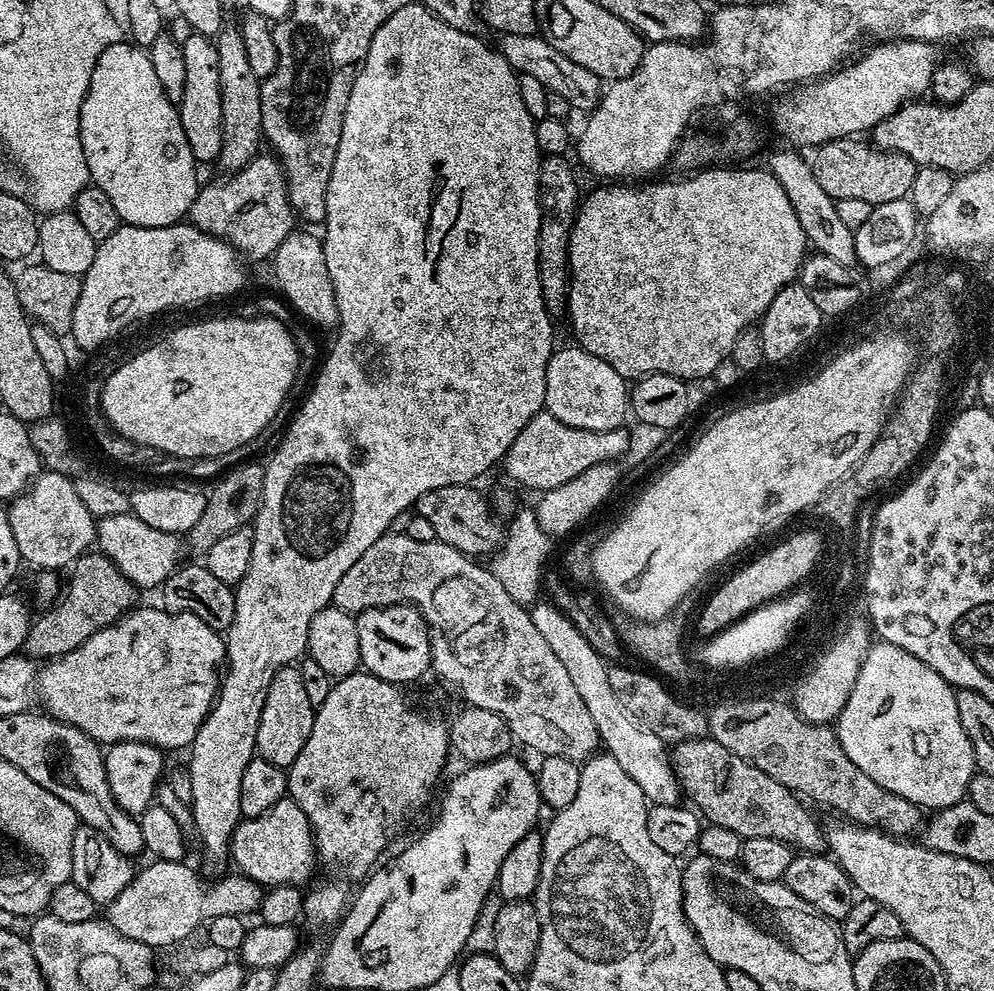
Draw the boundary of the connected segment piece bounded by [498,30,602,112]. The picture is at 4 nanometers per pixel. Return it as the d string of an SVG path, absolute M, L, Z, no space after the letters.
M513 31L514 34L506 34L498 43L498 50L505 63L511 65L518 74L533 75L542 83L549 92L556 93L567 100L571 109L590 112L600 102L602 95L602 81L593 71L586 69L567 58L552 43L546 42L543 36L533 34L520 34L521 31Z

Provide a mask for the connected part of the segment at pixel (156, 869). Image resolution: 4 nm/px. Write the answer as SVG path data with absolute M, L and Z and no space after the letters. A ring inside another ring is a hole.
M153 859L151 863L149 868L141 872L139 869L126 890L107 904L106 920L118 934L134 938L134 942L142 942L153 950L171 949L183 945L187 936L205 923L204 884L200 881L201 873L196 873L188 862Z

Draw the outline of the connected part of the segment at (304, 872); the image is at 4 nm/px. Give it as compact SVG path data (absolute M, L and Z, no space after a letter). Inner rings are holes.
M291 798L279 800L266 814L241 819L232 835L230 858L240 867L238 872L241 877L247 877L261 886L304 886L304 883L311 878L316 864L318 868L318 851L316 837L312 835L312 823L308 820L308 815L300 809L298 802L294 802Z

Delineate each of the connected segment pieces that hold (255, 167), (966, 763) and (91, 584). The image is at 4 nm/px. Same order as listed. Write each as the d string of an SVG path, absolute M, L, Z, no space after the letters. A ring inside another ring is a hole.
M258 154L224 182L203 185L187 215L189 223L227 241L249 261L269 259L296 226L284 169L273 155L264 155Z
M876 642L865 651L856 669L854 690L850 690L846 706L834 721L834 731L842 750L846 750L846 758L850 758L862 774L874 778L874 782L890 790L890 794L920 805L921 809L939 810L968 795L968 783L977 766L970 738L958 718L956 692L934 669L926 666L926 662L898 646Z
M99 550L89 551L80 557L71 569L73 580L64 598L63 596L48 610L46 616L31 621L24 639L23 655L37 661L55 660L70 650L82 646L86 638L90 638L98 630L115 624L124 613L137 607L138 589L110 562L110 558Z

